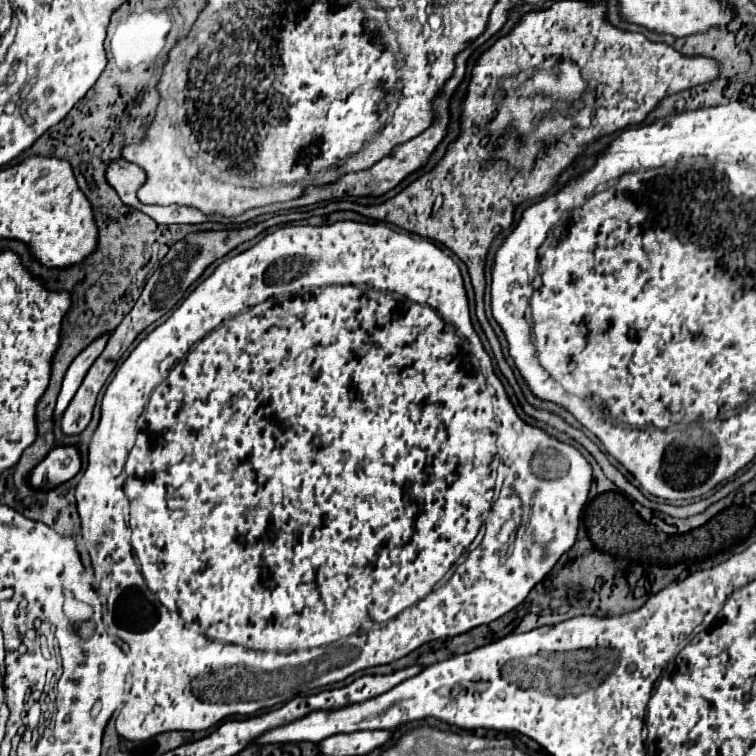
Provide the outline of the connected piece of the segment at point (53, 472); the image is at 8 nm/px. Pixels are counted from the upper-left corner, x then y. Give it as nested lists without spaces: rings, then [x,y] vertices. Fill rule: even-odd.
[[[56,446],[30,474],[28,482],[34,488],[54,488],[68,482],[82,468],[80,450],[76,446]]]

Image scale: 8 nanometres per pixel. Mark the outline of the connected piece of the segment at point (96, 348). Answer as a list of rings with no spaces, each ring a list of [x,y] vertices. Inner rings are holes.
[[[104,334],[104,338],[98,338],[96,342],[92,342],[92,346],[88,346],[88,350],[82,350],[82,352],[74,358],[74,362],[70,364],[70,368],[68,368],[68,372],[66,372],[66,376],[64,376],[64,382],[62,382],[62,390],[60,390],[60,394],[58,394],[56,412],[54,412],[56,418],[60,418],[60,416],[64,414],[66,406],[68,406],[70,400],[74,398],[78,386],[82,384],[82,380],[84,380],[88,368],[94,364],[94,360],[96,360],[96,358],[100,356],[100,352],[104,350],[108,338],[110,338],[110,334]]]

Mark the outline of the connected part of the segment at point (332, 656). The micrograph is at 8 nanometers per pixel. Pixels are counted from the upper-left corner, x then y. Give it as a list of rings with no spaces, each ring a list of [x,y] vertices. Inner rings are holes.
[[[340,220],[340,222],[336,222],[336,224],[328,224],[328,226],[284,226],[284,228],[278,228],[278,230],[274,230],[274,232],[272,232],[272,234],[268,234],[268,236],[264,236],[264,238],[262,238],[262,240],[260,240],[260,242],[258,242],[258,244],[254,244],[254,246],[252,246],[252,248],[248,248],[248,250],[244,250],[244,252],[240,252],[240,254],[236,254],[236,256],[234,256],[234,258],[228,258],[228,260],[224,260],[224,262],[222,262],[222,264],[220,264],[220,266],[218,266],[218,268],[216,268],[216,270],[214,270],[214,272],[212,272],[212,274],[210,274],[210,276],[208,276],[208,278],[206,278],[206,280],[204,280],[204,282],[200,282],[200,286],[196,286],[196,288],[194,288],[194,290],[192,290],[192,292],[190,292],[190,296],[188,296],[188,298],[186,298],[186,300],[184,300],[184,302],[182,302],[182,304],[180,304],[180,306],[178,306],[178,308],[176,308],[176,310],[174,310],[174,312],[172,312],[172,316],[170,316],[170,318],[168,318],[168,320],[166,320],[166,322],[164,322],[164,324],[160,324],[160,326],[156,326],[156,328],[154,328],[154,330],[152,330],[152,332],[150,332],[150,334],[148,334],[148,336],[146,336],[146,338],[144,338],[144,340],[142,340],[142,342],[140,342],[140,344],[138,344],[138,346],[136,346],[136,348],[134,348],[134,350],[132,350],[132,352],[130,352],[130,356],[128,356],[128,358],[126,358],[126,362],[124,362],[124,364],[122,364],[122,366],[120,366],[120,368],[118,368],[118,372],[116,372],[116,376],[114,376],[114,380],[112,380],[112,382],[110,382],[110,386],[108,386],[108,388],[106,388],[106,394],[104,394],[104,400],[102,400],[102,418],[100,418],[100,424],[98,424],[98,428],[96,428],[96,432],[94,432],[94,436],[92,436],[92,444],[90,444],[90,454],[88,454],[88,468],[86,468],[86,472],[84,472],[84,476],[82,476],[82,480],[80,480],[80,482],[78,482],[78,486],[76,486],[76,502],[78,502],[78,514],[80,514],[80,518],[82,518],[82,536],[84,536],[84,542],[86,542],[86,548],[88,548],[88,552],[90,552],[90,558],[92,558],[92,566],[94,566],[94,576],[96,576],[96,586],[98,586],[98,590],[100,590],[100,594],[106,594],[106,614],[104,614],[104,622],[106,622],[106,624],[108,624],[108,628],[110,628],[110,630],[112,630],[112,632],[114,632],[114,638],[110,638],[110,640],[114,640],[114,642],[116,642],[116,644],[118,644],[118,646],[120,646],[120,648],[122,648],[122,650],[124,650],[124,652],[126,652],[126,656],[128,656],[128,662],[130,662],[130,666],[131,666],[131,665],[132,665],[132,688],[130,688],[130,692],[128,692],[128,698],[126,698],[126,702],[124,702],[124,708],[122,708],[122,710],[120,710],[120,714],[118,714],[118,720],[116,720],[116,730],[118,730],[118,734],[120,734],[120,736],[122,736],[122,738],[126,738],[126,740],[136,740],[136,742],[144,742],[144,740],[148,740],[148,738],[152,738],[152,736],[156,736],[156,734],[162,734],[162,732],[170,732],[170,730],[192,730],[192,732],[196,732],[196,730],[208,730],[208,728],[212,728],[212,726],[216,726],[216,724],[218,724],[218,722],[220,722],[220,720],[224,720],[224,718],[228,718],[228,716],[232,716],[232,714],[244,714],[244,716],[250,716],[250,714],[254,714],[254,712],[258,712],[258,710],[262,710],[262,708],[270,708],[270,706],[276,706],[276,704],[286,704],[286,702],[288,702],[288,700],[292,700],[292,698],[296,698],[296,696],[298,696],[298,694],[304,694],[304,692],[306,692],[306,690],[308,690],[308,692],[310,692],[310,690],[316,690],[316,688],[322,688],[322,686],[328,686],[328,684],[334,684],[334,682],[340,682],[340,680],[344,680],[344,678],[348,678],[348,676],[350,676],[350,674],[354,674],[354,672],[360,672],[360,670],[364,670],[364,668],[370,668],[370,666],[380,666],[380,664],[390,664],[390,662],[394,662],[394,660],[398,660],[398,658],[402,658],[402,656],[406,656],[406,654],[410,654],[410,652],[412,652],[412,650],[416,650],[416,648],[420,648],[420,646],[422,646],[422,644],[426,644],[426,642],[432,642],[432,640],[438,640],[438,638],[452,638],[452,636],[458,636],[458,634],[464,634],[464,632],[468,632],[468,630],[472,630],[472,628],[476,628],[476,626],[480,626],[480,624],[490,624],[490,622],[492,622],[492,620],[496,620],[496,618],[500,618],[500,616],[504,616],[504,614],[506,614],[506,612],[510,612],[510,610],[512,610],[512,608],[516,608],[516,606],[518,606],[518,604],[520,604],[520,602],[522,602],[522,600],[524,600],[524,598],[526,598],[526,596],[528,596],[528,592],[530,592],[530,590],[532,590],[532,588],[534,588],[534,586],[536,586],[536,584],[538,584],[538,582],[540,582],[540,580],[542,580],[542,578],[544,578],[544,576],[546,576],[546,574],[548,574],[548,572],[550,572],[550,570],[552,570],[552,568],[554,568],[554,564],[556,564],[556,562],[558,562],[558,560],[560,560],[560,556],[562,556],[562,554],[564,554],[564,552],[566,552],[566,550],[570,550],[570,548],[572,548],[572,544],[574,544],[574,540],[576,540],[576,532],[578,532],[578,522],[580,522],[580,514],[582,514],[582,508],[584,508],[584,504],[586,504],[586,500],[588,500],[588,490],[590,490],[590,482],[592,482],[592,468],[590,468],[590,464],[588,464],[588,462],[586,462],[586,458],[584,458],[584,456],[582,456],[582,454],[580,454],[580,450],[576,450],[576,448],[574,448],[574,446],[572,446],[572,444],[566,444],[566,442],[560,442],[560,440],[556,440],[556,438],[552,438],[552,436],[550,436],[550,434],[546,434],[546,432],[544,432],[544,430],[542,430],[542,428],[538,428],[538,426],[532,426],[532,424],[526,424],[526,422],[524,422],[524,420],[522,420],[522,418],[520,418],[520,416],[518,416],[518,414],[516,414],[516,410],[514,410],[514,406],[512,406],[512,402],[510,402],[510,398],[508,398],[508,394],[506,394],[506,390],[504,390],[504,386],[502,386],[502,382],[500,382],[500,378],[498,378],[498,376],[496,376],[496,374],[494,374],[494,368],[492,368],[492,360],[490,360],[490,356],[488,356],[488,354],[486,354],[486,350],[484,350],[484,346],[482,346],[482,342],[480,342],[480,338],[478,338],[478,334],[476,334],[476,330],[474,330],[474,326],[472,326],[472,320],[470,320],[470,310],[468,310],[468,298],[466,298],[466,290],[464,290],[464,280],[462,280],[462,274],[460,274],[460,268],[458,268],[458,266],[456,266],[456,264],[454,264],[454,260],[452,260],[452,258],[450,258],[450,256],[448,256],[448,254],[446,254],[446,252],[444,252],[444,250],[442,250],[442,248],[438,248],[438,246],[437,246],[437,244],[435,244],[435,242],[433,242],[433,241],[432,241],[432,240],[430,240],[430,239],[428,239],[428,238],[423,238],[423,237],[420,237],[420,236],[418,236],[418,235],[413,235],[413,234],[404,234],[404,232],[396,232],[396,230],[394,230],[394,228],[390,228],[390,226],[388,226],[388,224],[384,224],[384,222],[354,222],[354,220]],[[500,460],[502,460],[502,464],[504,464],[504,476],[506,476],[506,478],[504,478],[504,486],[526,486],[526,488],[524,488],[524,490],[520,490],[520,488],[516,488],[516,494],[518,494],[518,496],[520,496],[520,498],[522,498],[522,502],[524,502],[524,504],[526,504],[526,506],[530,506],[530,528],[532,528],[532,544],[530,544],[530,546],[528,546],[528,550],[526,550],[526,552],[528,552],[528,554],[526,554],[526,572],[520,572],[520,574],[504,574],[504,562],[502,562],[502,560],[500,560],[500,558],[498,558],[498,550],[496,550],[496,546],[498,546],[498,544],[496,544],[496,530],[498,530],[498,526],[494,526],[494,524],[492,524],[492,528],[488,528],[488,518],[487,518],[487,517],[488,517],[488,514],[489,514],[489,512],[490,512],[490,509],[491,509],[491,507],[492,507],[492,505],[493,505],[493,503],[494,503],[494,502],[495,502],[495,501],[496,501],[496,500],[497,500],[497,499],[494,499],[494,487],[495,487],[495,480],[496,480],[496,478],[497,478],[497,477],[496,477],[496,472],[497,472],[497,470],[498,470],[498,467],[499,467],[499,464],[500,464]],[[485,521],[486,521],[486,534],[484,534],[484,540],[482,540],[482,544],[480,544],[480,546],[478,546],[478,548],[474,548],[474,550],[472,550],[472,552],[468,552],[468,553],[467,553],[467,552],[466,552],[466,553],[465,553],[465,554],[463,554],[463,555],[462,555],[462,556],[461,556],[461,557],[460,557],[460,554],[462,554],[462,552],[464,552],[464,550],[466,550],[466,548],[468,548],[468,546],[470,546],[470,542],[472,542],[472,540],[474,540],[474,538],[476,538],[476,532],[478,532],[478,530],[480,530],[480,526],[483,526],[483,525],[484,525],[484,526],[485,526]],[[448,570],[449,570],[449,571],[451,571],[451,570],[452,570],[452,571],[454,571],[454,574],[452,574],[452,578],[449,578],[449,579],[450,579],[450,580],[449,580],[449,579],[448,579],[448,580],[446,580],[446,579],[445,579],[445,576],[444,576],[444,574],[446,574],[446,572],[448,572]]]

